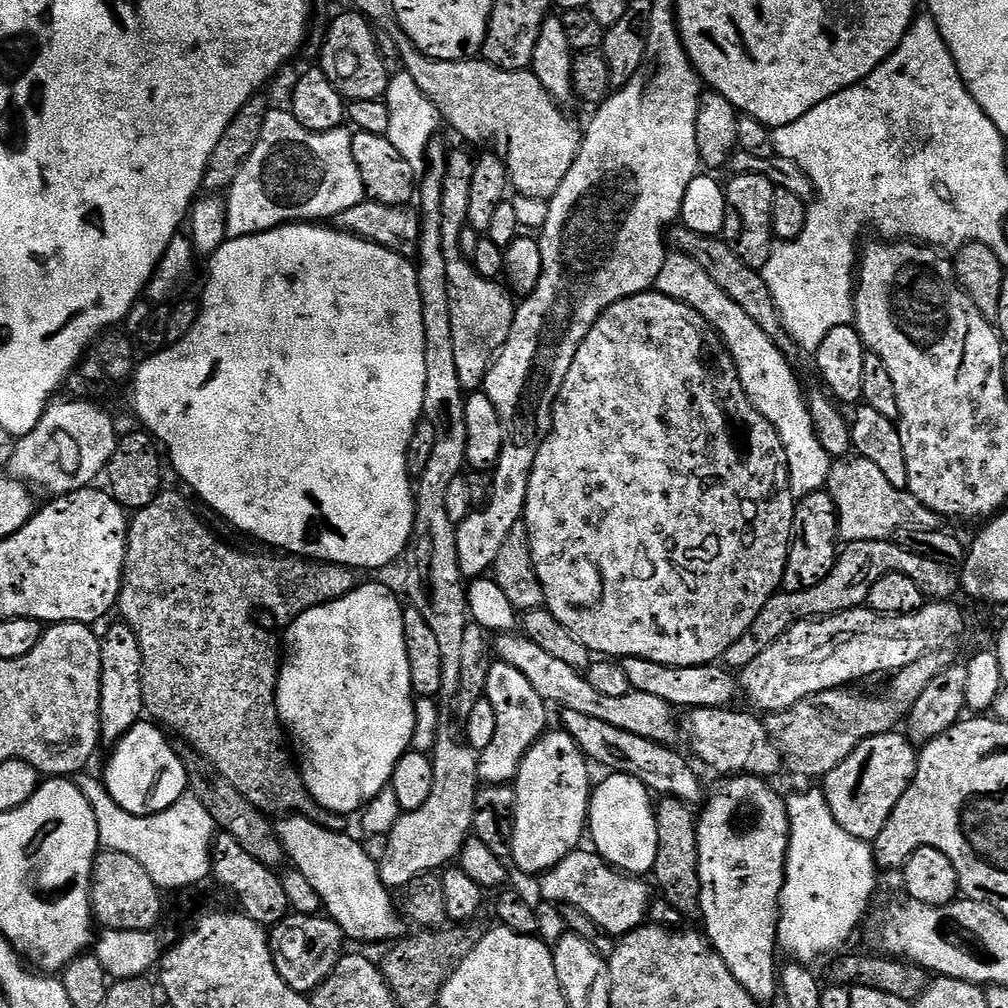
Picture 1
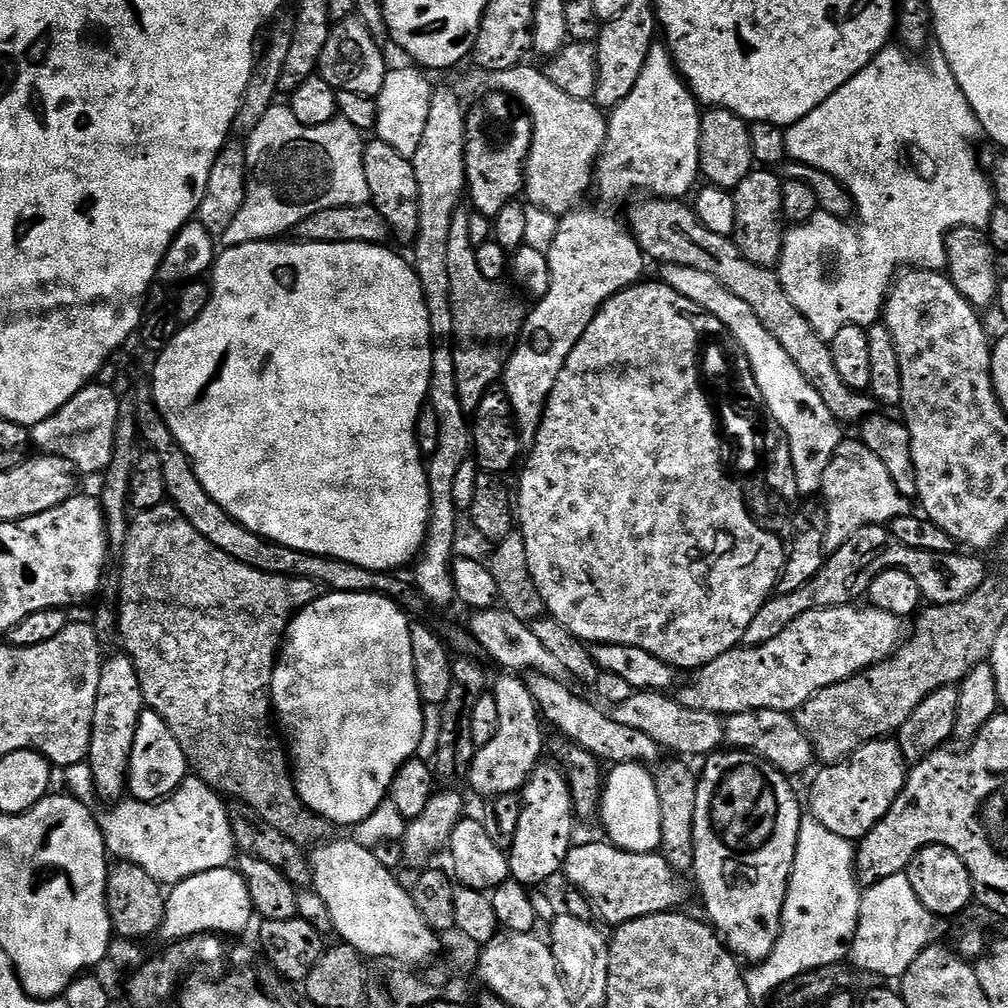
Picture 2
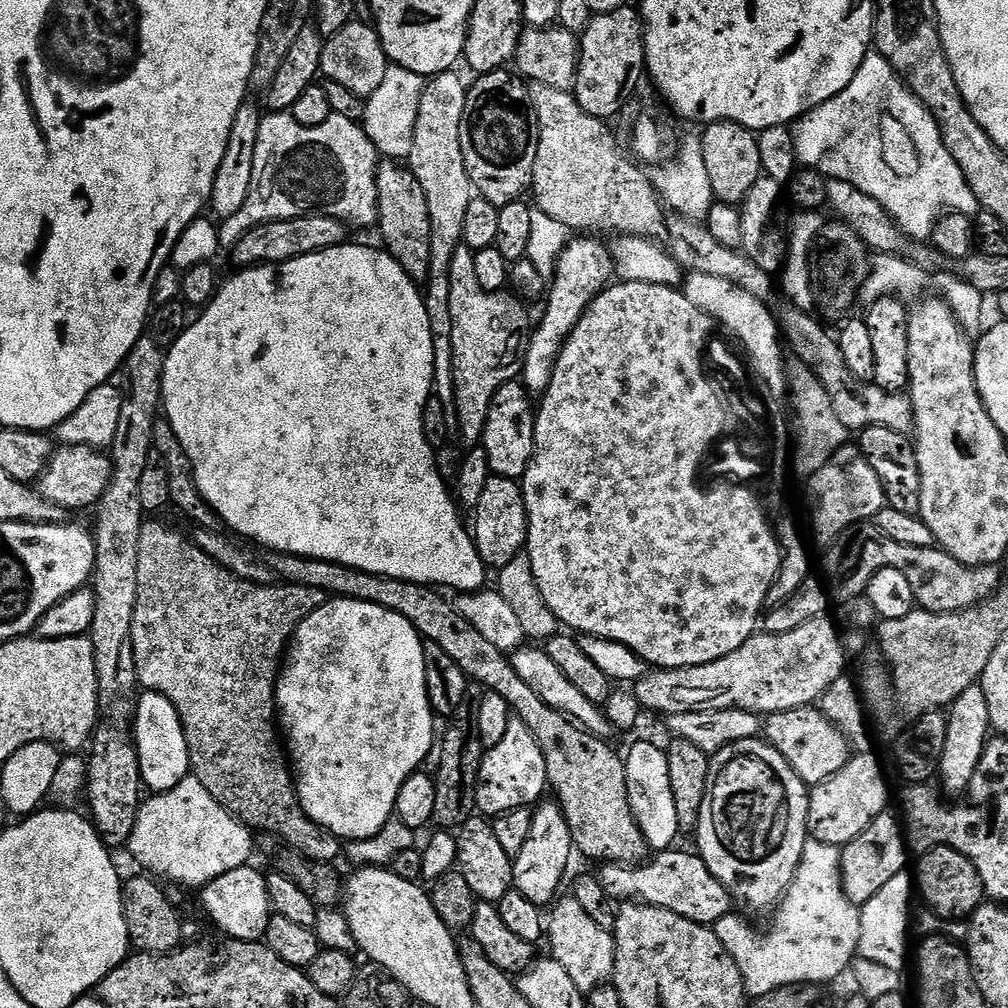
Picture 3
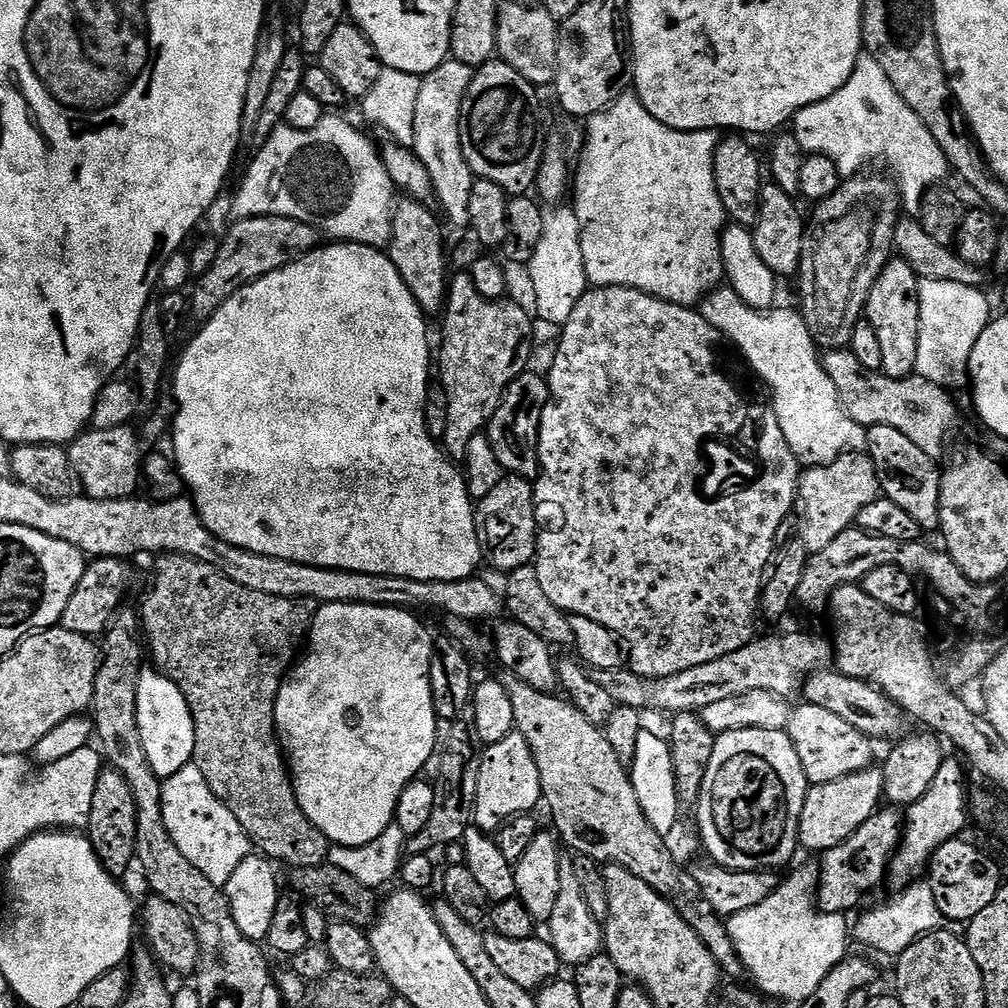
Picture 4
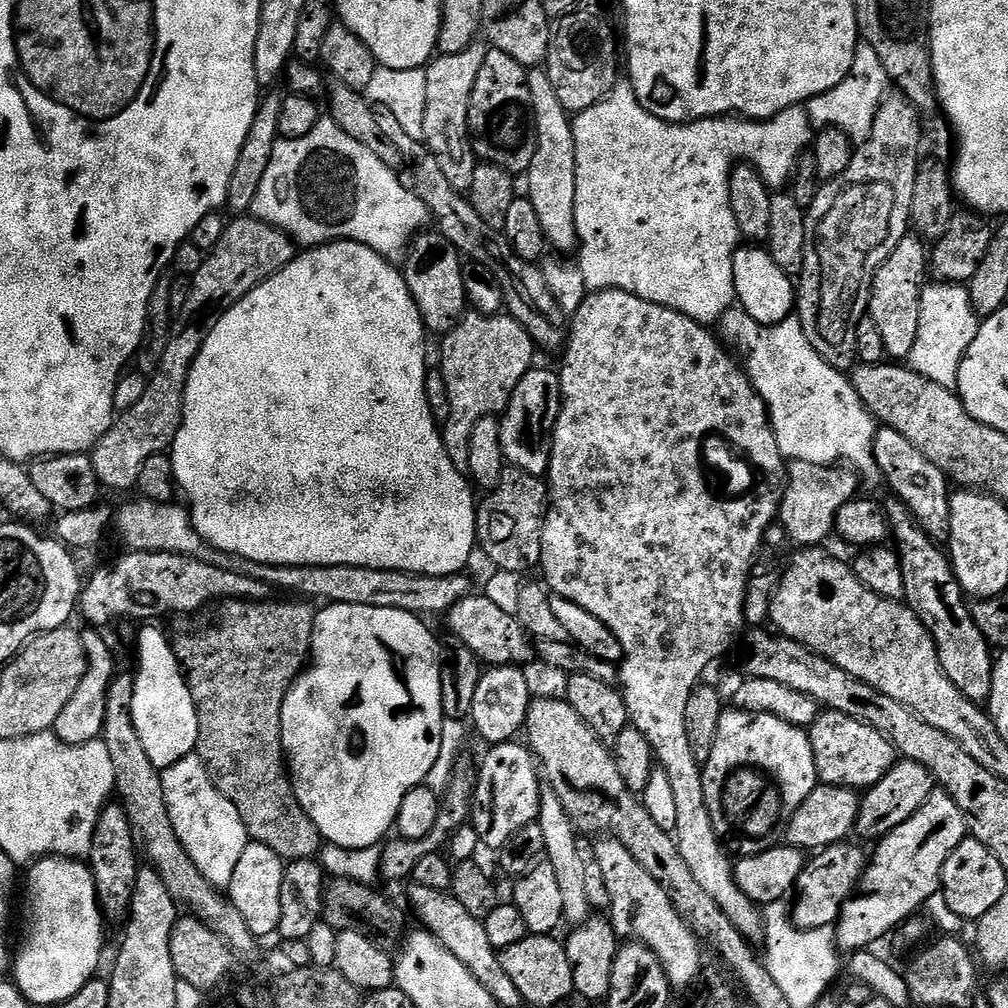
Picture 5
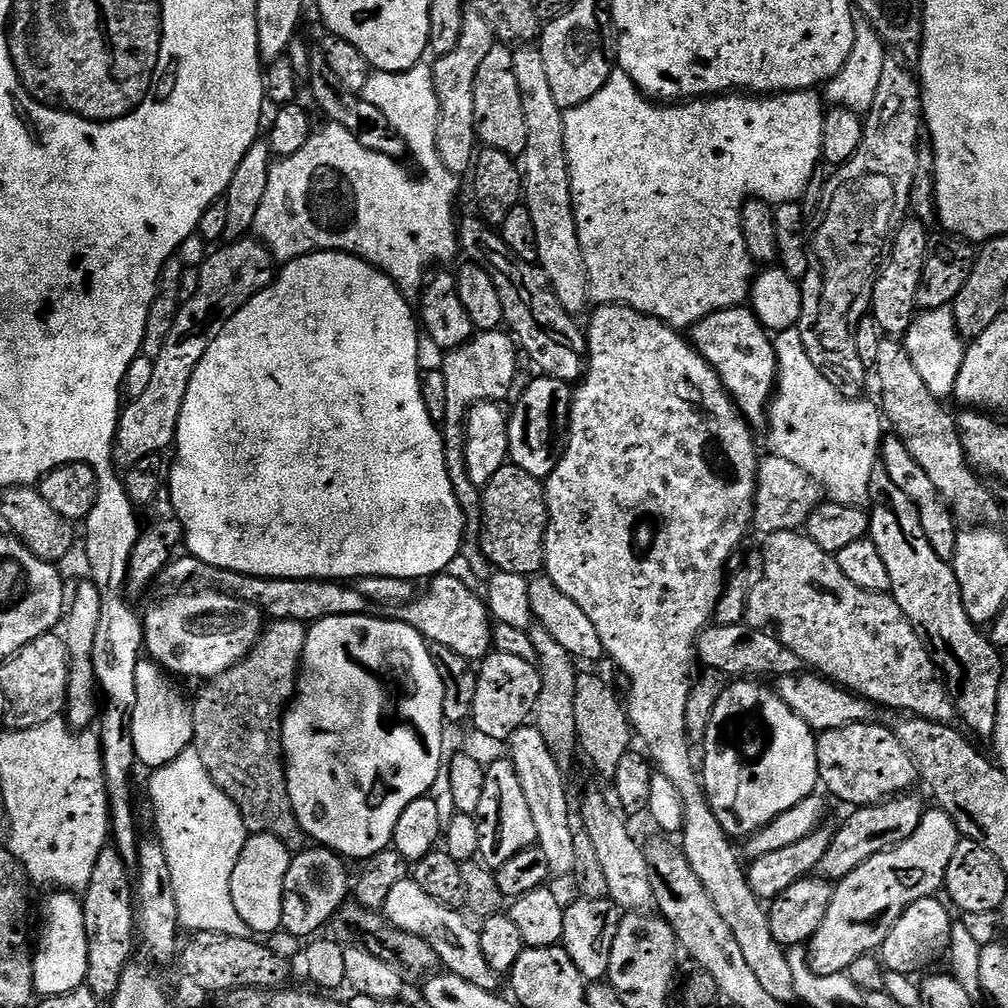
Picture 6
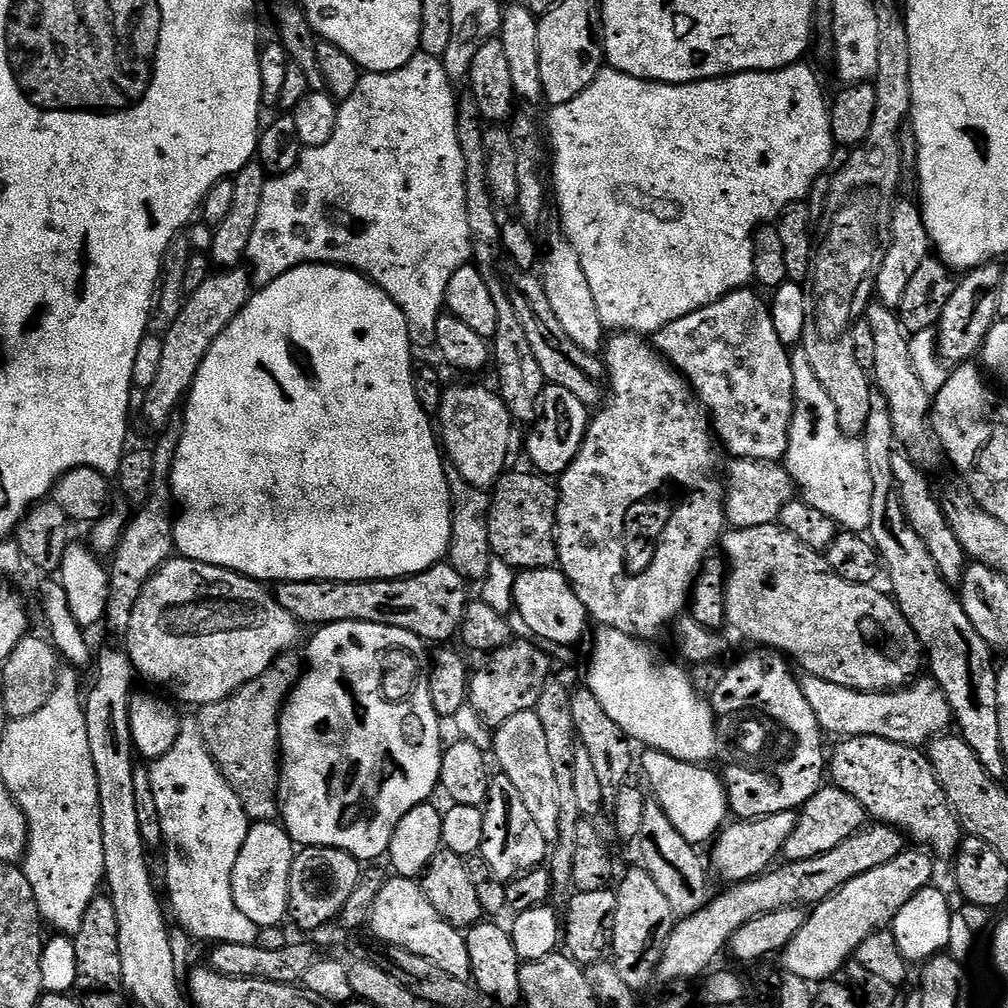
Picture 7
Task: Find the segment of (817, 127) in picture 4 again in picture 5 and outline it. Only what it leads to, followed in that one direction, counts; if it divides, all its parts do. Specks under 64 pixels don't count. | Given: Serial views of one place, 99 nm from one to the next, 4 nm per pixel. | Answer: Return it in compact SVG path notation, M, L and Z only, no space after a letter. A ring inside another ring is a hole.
M871 46L857 47L856 56L852 59L852 70L848 73L846 79L844 79L837 88L830 89L830 91L824 93L823 96L817 96L807 101L806 111L809 121L811 121L813 125L828 124L824 126L831 126L848 138L852 138L852 135L856 132L856 128L864 128L864 130L871 129L872 122L876 118L876 111L880 108L882 101L885 99L886 91L884 92L884 87L886 87L887 84L890 84L890 77L888 73L884 71L882 62L874 49Z

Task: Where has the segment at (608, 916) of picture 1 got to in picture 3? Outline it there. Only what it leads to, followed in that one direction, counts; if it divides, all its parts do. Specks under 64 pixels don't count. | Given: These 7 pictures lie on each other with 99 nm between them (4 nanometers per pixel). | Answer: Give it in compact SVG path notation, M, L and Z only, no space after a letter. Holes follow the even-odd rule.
M657 851L651 858L638 864L601 863L599 880L613 901L653 904L674 914L682 914L682 918L690 918L690 922L715 926L718 918L733 911L734 901L728 893L728 887L710 874L706 862L695 851L676 851Z

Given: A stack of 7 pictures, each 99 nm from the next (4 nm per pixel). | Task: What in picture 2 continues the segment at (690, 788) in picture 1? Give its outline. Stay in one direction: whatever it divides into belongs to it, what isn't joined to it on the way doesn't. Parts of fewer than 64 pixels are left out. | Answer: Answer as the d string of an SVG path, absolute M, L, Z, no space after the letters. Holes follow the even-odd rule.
M539 674L529 675L526 683L541 717L547 723L549 720L560 731L559 735L563 739L578 745L605 765L652 766L661 759L662 749L658 746L658 742L654 742L654 738L641 734L640 731L633 730L630 726L621 726L619 722L614 722L614 718L610 718L603 707L595 708L590 701L583 700L582 697L571 692L566 686L567 683Z

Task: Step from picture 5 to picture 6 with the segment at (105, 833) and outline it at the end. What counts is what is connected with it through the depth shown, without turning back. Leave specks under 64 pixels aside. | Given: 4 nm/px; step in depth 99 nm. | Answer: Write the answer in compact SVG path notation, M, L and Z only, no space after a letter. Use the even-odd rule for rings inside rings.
M106 846L94 862L94 874L82 892L84 921L88 935L88 979L87 987L92 989L97 1000L111 1001L115 996L124 969L134 956L134 945L138 940L136 931L136 910L134 907L134 880L129 865L115 846Z

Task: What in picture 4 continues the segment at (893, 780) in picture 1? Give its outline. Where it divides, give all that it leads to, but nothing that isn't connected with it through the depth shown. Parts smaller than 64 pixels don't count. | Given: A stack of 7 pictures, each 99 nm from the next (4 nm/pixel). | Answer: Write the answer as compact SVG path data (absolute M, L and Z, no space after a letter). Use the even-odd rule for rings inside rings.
M880 770L860 772L855 778L835 780L830 785L809 787L808 803L804 805L803 831L816 832L817 838L825 840L823 843L828 846L850 838L850 834L868 821L869 813L881 803L883 791L884 774Z

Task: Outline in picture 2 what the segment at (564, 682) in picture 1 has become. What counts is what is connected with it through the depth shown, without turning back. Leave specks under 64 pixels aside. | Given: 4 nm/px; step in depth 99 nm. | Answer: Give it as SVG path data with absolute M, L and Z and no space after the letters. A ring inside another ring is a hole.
M503 606L481 608L471 613L472 617L466 621L466 627L472 633L477 649L480 648L496 664L501 664L504 670L512 674L539 674L563 681L566 673L562 662L554 658L545 646L542 646L534 634L531 623L527 620L514 618ZM633 691L632 696L626 698L626 702L611 705L607 714L621 726L630 726L633 730L654 738L654 742L658 742L658 746L665 753L675 754L680 758L707 758L725 743L724 720L719 715L700 709L688 709L680 705L676 698L662 692Z

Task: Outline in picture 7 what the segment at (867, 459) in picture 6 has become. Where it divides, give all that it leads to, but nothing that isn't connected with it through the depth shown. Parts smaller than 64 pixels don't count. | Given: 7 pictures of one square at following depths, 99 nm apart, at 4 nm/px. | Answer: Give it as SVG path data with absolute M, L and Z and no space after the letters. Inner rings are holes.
M793 351L791 358L796 413L790 428L786 467L792 475L792 483L805 502L834 518L843 531L867 533L874 506L874 478L870 476L870 465L866 462L863 439L847 436L842 426L838 426L838 410L834 410L830 394L826 394L822 382L818 382L804 351Z

